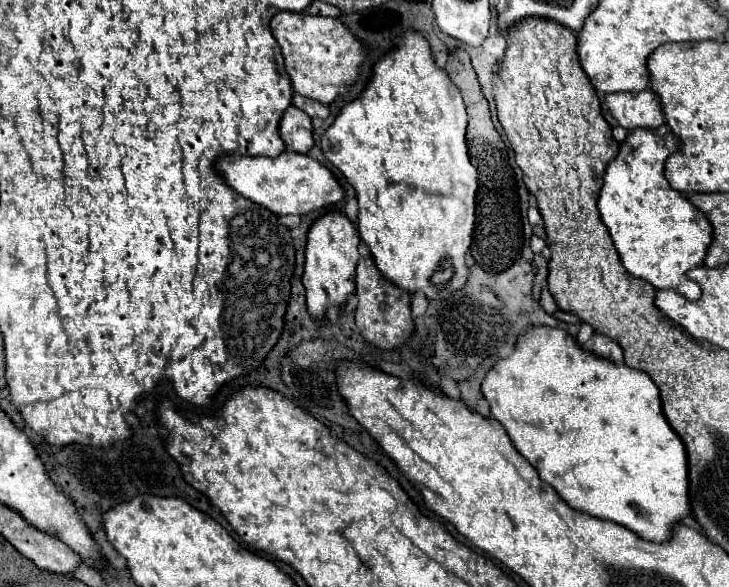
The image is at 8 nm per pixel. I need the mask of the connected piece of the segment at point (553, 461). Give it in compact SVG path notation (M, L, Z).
M540 326L540 328L528 330L524 336L520 336L514 354L496 362L496 366L486 374L486 378L482 382L482 392L490 404L492 416L506 428L516 450L520 450L520 454L538 470L540 478L544 482L548 482L562 496L562 500L566 500L572 508L586 512L590 516L596 516L596 518L612 520L612 522L632 530L634 534L638 534L642 540L648 540L648 542L670 540L674 534L674 526L678 526L686 516L692 514L692 510L688 510L688 458L686 458L684 442L680 442L680 436L674 434L672 426L664 418L660 390L652 382L652 378L648 378L648 374L644 374L640 370L632 370L628 366L616 366L604 358L598 358L586 350L580 350L576 340L570 338L564 330Z

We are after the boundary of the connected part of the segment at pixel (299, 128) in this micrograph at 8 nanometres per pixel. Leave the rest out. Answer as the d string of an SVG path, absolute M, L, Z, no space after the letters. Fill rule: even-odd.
M290 106L280 120L280 134L290 150L306 154L314 144L312 118L304 110Z

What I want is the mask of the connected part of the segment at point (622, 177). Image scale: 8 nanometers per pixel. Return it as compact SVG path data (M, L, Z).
M650 128L628 130L628 138L620 144L618 156L606 168L604 186L598 198L598 210L620 254L620 262L632 276L650 282L658 290L676 290L690 300L698 300L702 296L702 290L696 282L688 278L688 270L704 264L708 246L712 242L712 224L696 206L692 206L686 196L674 190L664 176L664 162L670 154L674 154L678 144L680 138L672 132L658 136Z

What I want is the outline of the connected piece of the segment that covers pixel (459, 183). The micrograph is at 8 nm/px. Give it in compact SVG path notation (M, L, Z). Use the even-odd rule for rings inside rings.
M406 32L402 38L396 40L396 50L390 56L382 58L374 66L374 78L370 80L370 84L364 90L364 94L358 100L354 100L352 104L346 104L340 110L340 114L334 120L334 124L324 132L320 144L322 144L324 156L336 168L340 168L340 172L346 176L346 180L356 190L356 198L358 198L358 206L360 206L360 214L358 214L358 234L360 234L362 242L370 248L370 254L372 254L378 270L382 272L382 276L388 282L392 282L396 288L400 288L400 290L404 290L408 294L422 292L428 300L446 300L456 290L460 290L466 284L468 274L470 274L470 268L466 264L466 256L470 252L472 234L474 234L474 220L476 220L474 212L476 212L478 172L470 164L470 158L468 158L468 148L466 148L466 110L464 110L464 102L462 102L460 90L450 82L450 78L446 76L446 72L442 72L436 66L434 58L430 56L430 46L428 46L428 42L420 34Z

